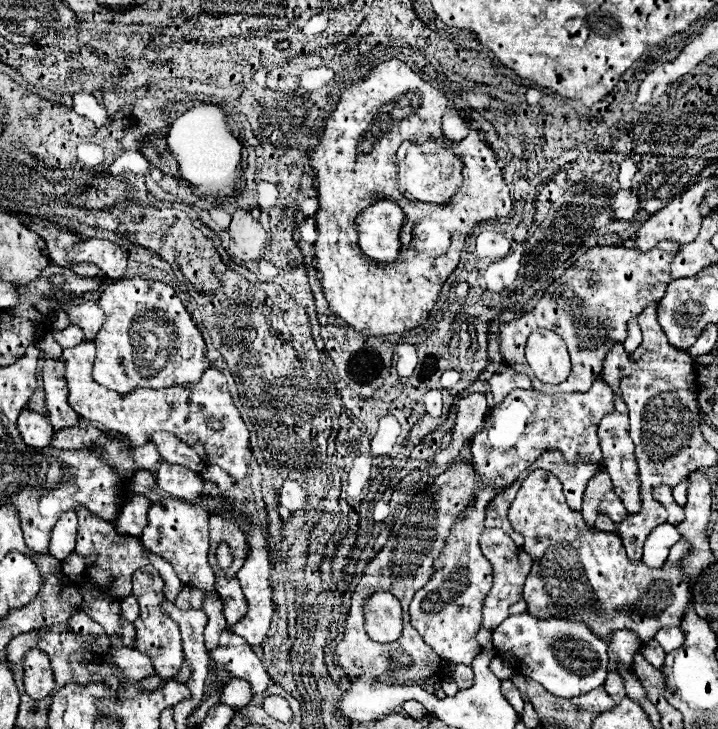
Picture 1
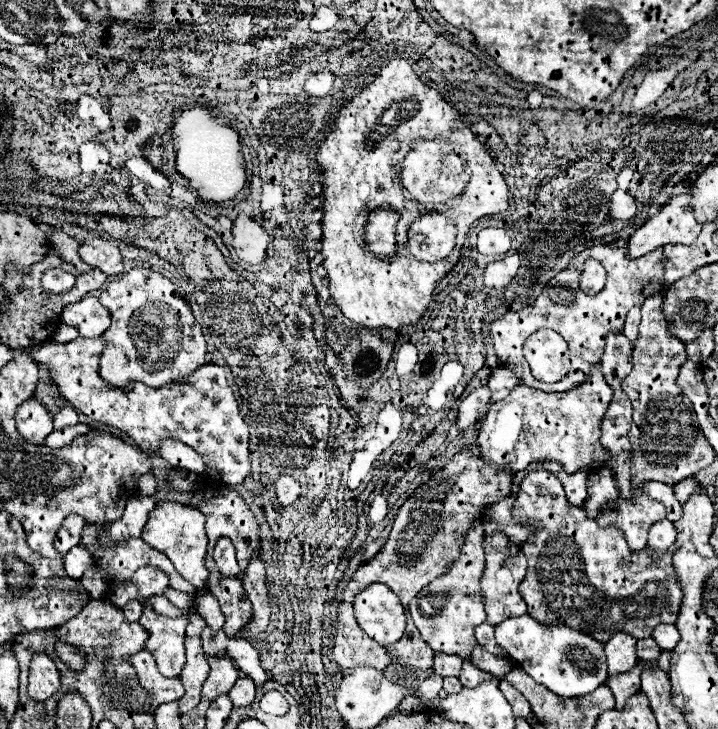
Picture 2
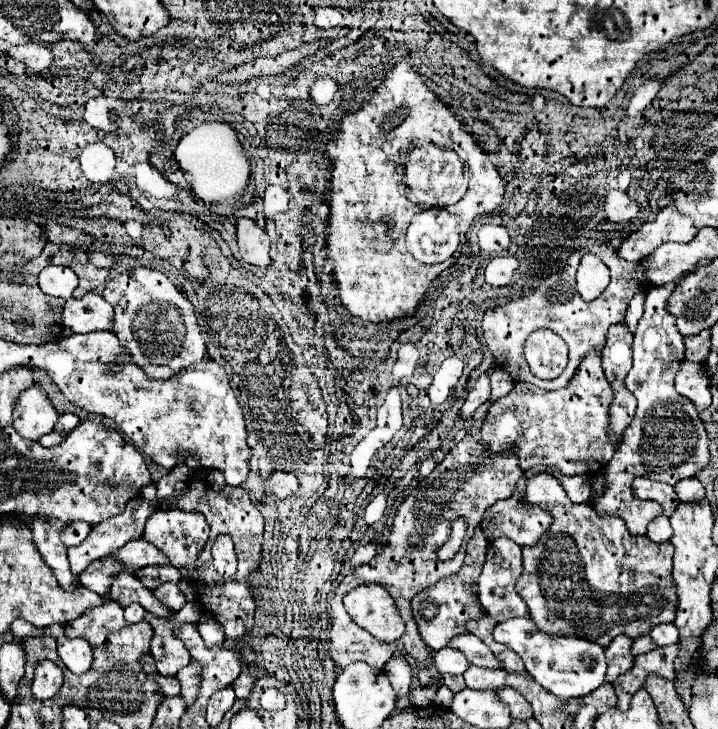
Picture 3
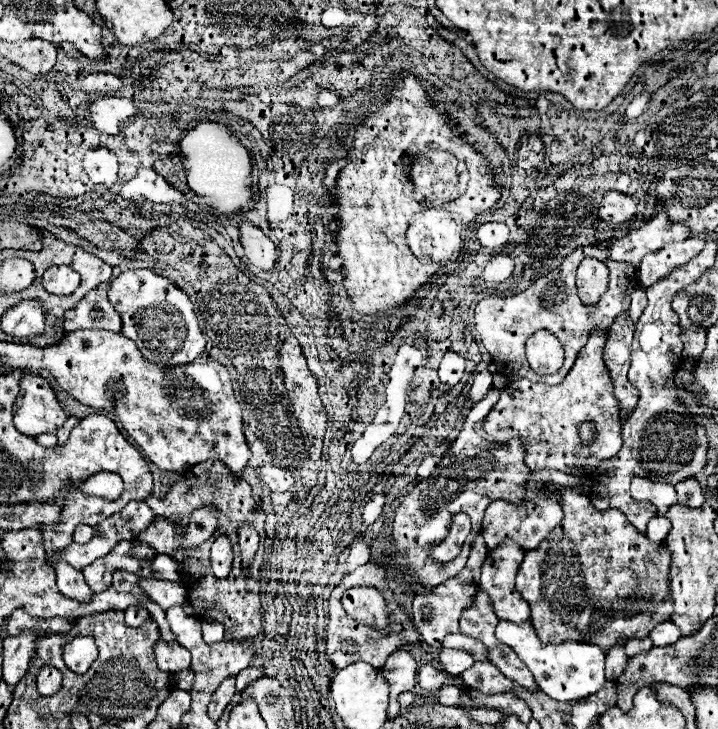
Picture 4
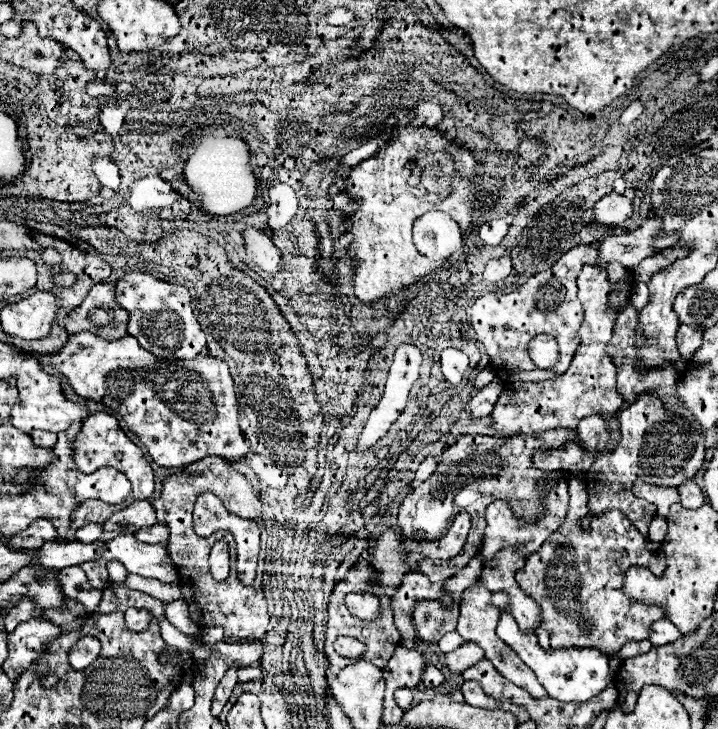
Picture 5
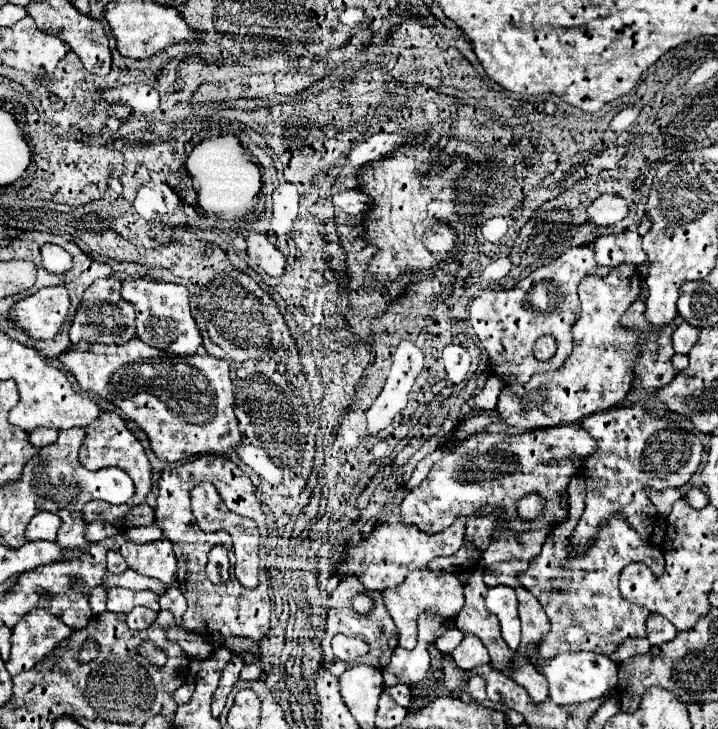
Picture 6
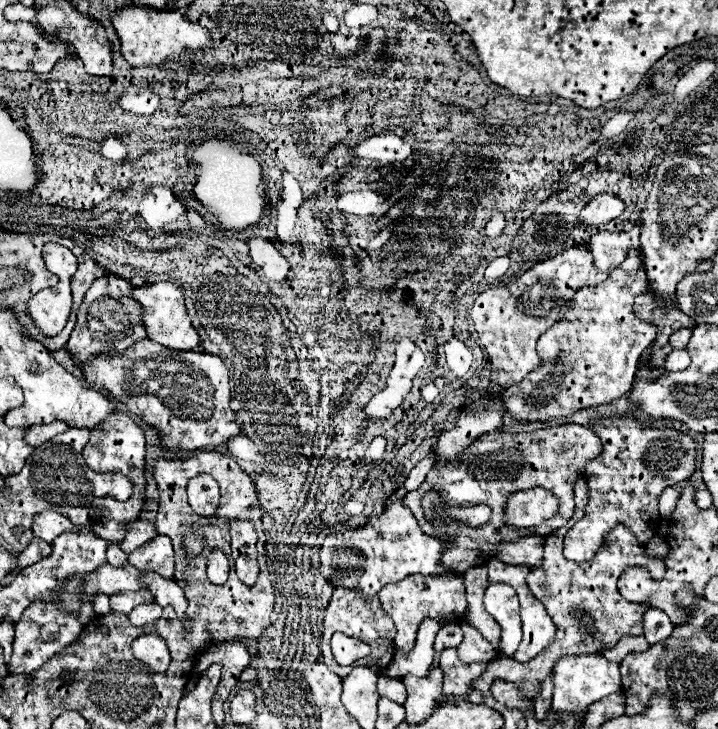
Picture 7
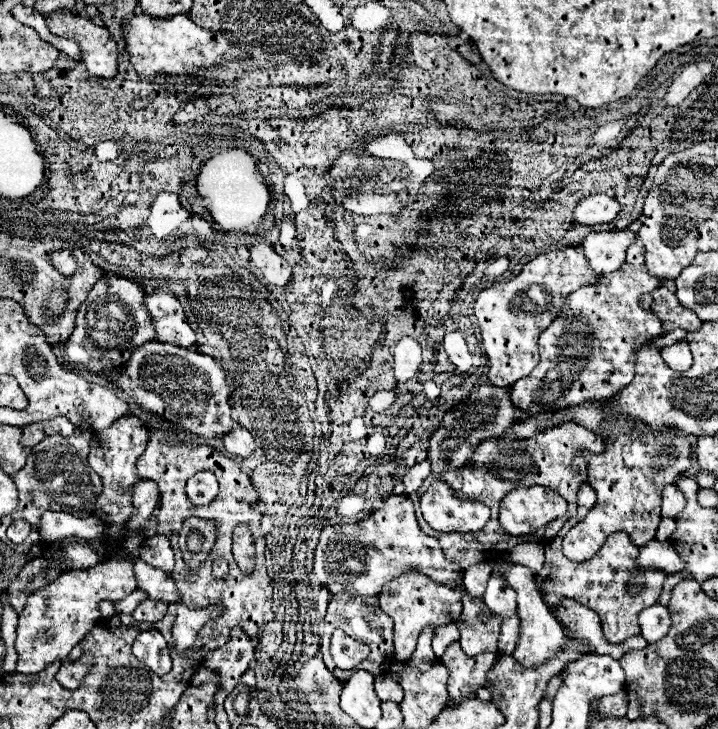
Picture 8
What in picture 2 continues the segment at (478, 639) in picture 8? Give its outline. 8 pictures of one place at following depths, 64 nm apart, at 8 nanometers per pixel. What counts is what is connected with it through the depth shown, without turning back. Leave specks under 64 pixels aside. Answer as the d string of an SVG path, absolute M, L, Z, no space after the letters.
M436 654L434 656L434 672L440 676L456 676L462 672L462 658L454 654Z

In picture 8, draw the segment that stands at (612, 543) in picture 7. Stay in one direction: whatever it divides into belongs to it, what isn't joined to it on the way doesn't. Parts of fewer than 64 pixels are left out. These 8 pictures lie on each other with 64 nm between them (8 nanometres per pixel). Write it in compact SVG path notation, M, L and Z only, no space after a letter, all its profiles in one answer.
M588 484L580 486L578 492L578 514L568 520L564 524L564 528L556 534L556 538L546 546L546 564L544 568L536 574L536 584L544 594L544 600L552 606L556 602L560 602L560 598L576 598L580 604L596 610L602 618L604 624L604 634L606 638L614 644L614 642L624 642L630 636L638 636L640 628L636 626L636 614L640 614L640 610L656 604L660 592L662 592L662 582L664 582L664 574L660 570L648 570L644 574L646 580L646 588L642 588L638 594L630 594L626 580L632 576L632 568L634 568L634 560L638 554L638 548L630 542L630 538L624 532L614 532L606 538L604 546L598 550L596 560L586 560L586 562L572 562L562 554L562 538L564 534L576 524L580 522L587 513L594 507L596 502L596 492Z

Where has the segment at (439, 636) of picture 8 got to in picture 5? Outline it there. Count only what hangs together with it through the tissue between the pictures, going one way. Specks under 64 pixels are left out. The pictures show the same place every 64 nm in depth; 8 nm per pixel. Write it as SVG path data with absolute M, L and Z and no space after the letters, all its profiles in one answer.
M448 632L448 634L444 634L444 638L440 638L440 642L438 642L438 648L440 648L440 652L452 652L452 650L456 650L456 646L462 646L464 644L464 638L458 634L458 632Z

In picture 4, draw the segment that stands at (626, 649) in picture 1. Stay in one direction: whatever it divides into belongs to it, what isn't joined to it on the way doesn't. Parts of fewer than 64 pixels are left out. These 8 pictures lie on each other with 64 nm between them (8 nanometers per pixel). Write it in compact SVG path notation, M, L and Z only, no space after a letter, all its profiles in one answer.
M620 642L606 652L606 678L614 682L624 672L626 662L628 662L628 656L624 654L624 642Z

